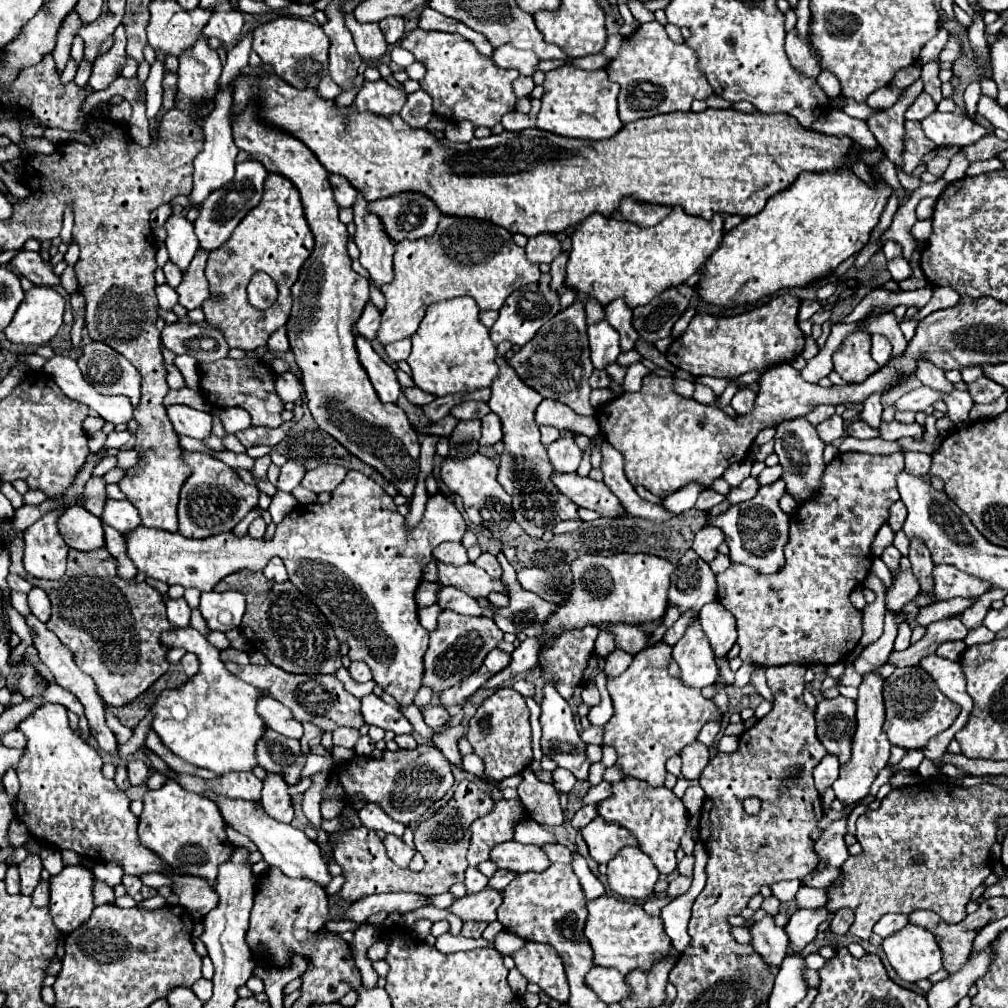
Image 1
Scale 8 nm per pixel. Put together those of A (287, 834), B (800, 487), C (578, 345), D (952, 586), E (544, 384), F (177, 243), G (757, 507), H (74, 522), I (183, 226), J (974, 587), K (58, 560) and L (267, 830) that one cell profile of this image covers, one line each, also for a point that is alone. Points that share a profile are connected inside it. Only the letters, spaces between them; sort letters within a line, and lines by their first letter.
A L
B
C E
D J
F I
G
H
K

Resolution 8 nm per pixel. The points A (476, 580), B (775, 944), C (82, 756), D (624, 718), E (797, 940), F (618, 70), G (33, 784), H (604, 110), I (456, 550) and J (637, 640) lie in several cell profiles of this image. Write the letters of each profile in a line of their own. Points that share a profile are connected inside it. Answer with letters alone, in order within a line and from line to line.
A
B
C G
D
E
F
H
I
J

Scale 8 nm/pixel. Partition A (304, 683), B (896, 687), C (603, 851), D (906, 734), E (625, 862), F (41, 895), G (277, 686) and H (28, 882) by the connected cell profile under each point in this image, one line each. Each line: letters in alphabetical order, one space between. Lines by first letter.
A G
B D
C
E
F
H

